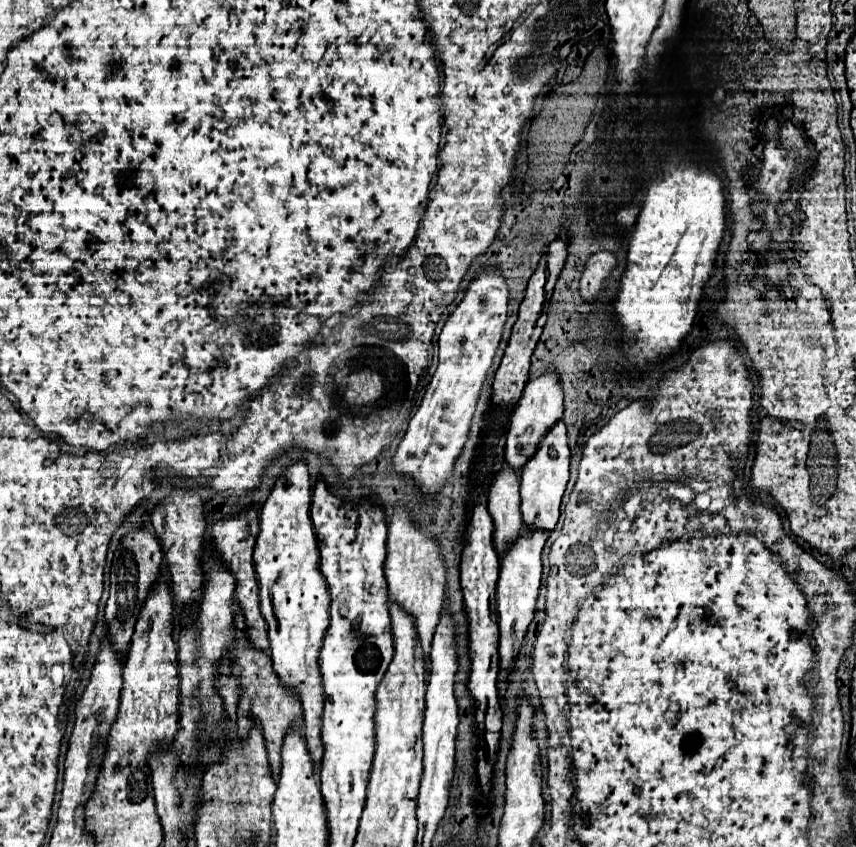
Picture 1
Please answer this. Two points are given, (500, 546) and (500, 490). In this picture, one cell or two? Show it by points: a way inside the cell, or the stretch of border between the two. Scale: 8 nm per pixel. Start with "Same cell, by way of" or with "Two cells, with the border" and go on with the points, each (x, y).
Same cell, by way of (500, 518)

